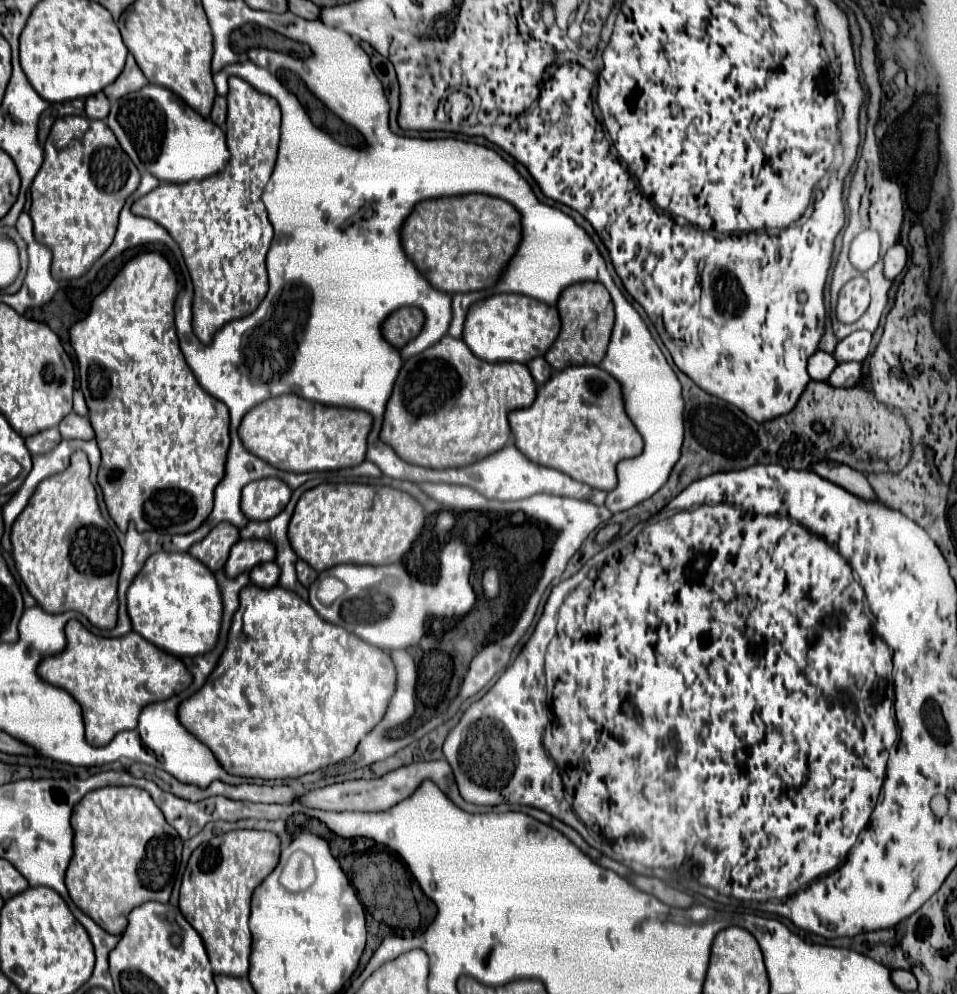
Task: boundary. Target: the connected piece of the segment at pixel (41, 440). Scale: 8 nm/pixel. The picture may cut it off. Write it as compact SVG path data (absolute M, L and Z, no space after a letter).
M53 427L53 429L45 429L37 435L31 435L25 439L25 445L27 449L33 453L33 455L39 455L39 453L49 453L53 447L57 447L61 441L61 435L59 431Z

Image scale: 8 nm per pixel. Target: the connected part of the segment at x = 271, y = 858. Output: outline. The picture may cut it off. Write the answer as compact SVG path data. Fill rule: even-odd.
M229 831L199 845L187 863L179 909L205 941L213 971L233 977L249 973L251 895L277 867L281 839L271 831Z

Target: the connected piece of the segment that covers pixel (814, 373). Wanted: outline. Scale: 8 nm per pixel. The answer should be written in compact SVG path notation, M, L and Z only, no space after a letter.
M817 351L817 353L809 359L807 371L809 371L811 379L815 379L815 381L827 381L835 367L837 367L837 361L835 361L835 357L833 357L831 353Z

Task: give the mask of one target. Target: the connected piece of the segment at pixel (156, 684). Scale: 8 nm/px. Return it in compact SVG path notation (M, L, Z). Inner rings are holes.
M71 619L65 627L65 635L65 651L43 659L39 675L67 689L81 703L85 737L91 745L107 745L117 733L135 729L143 707L165 701L193 683L193 675L179 657L153 647L153 643L135 631L123 637L105 639L87 631L77 619Z

